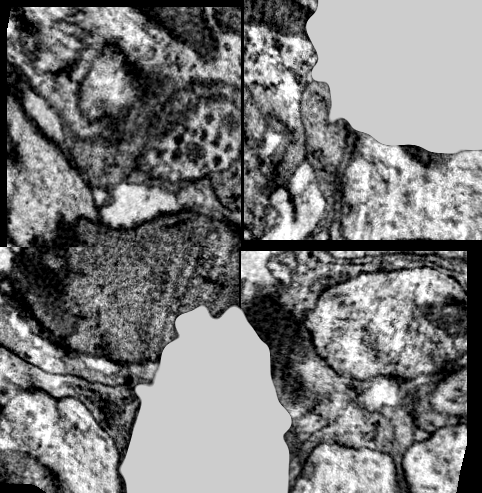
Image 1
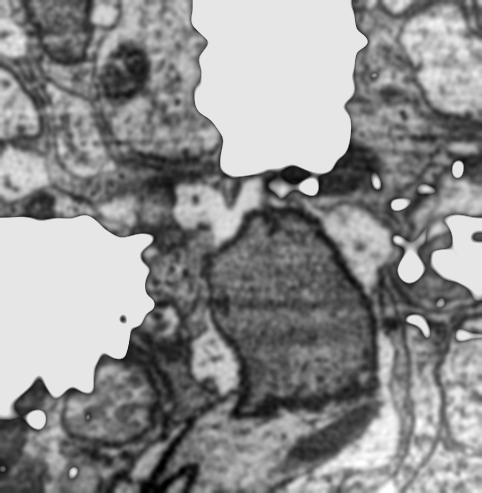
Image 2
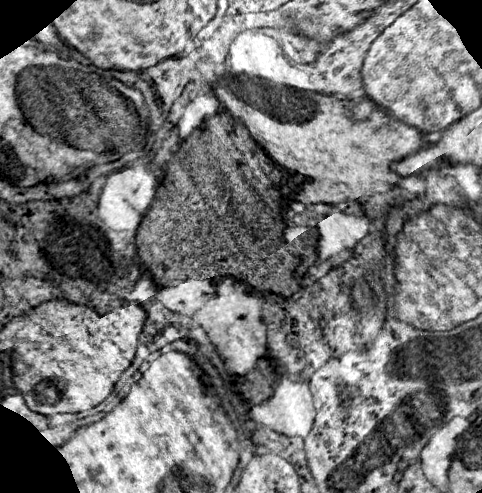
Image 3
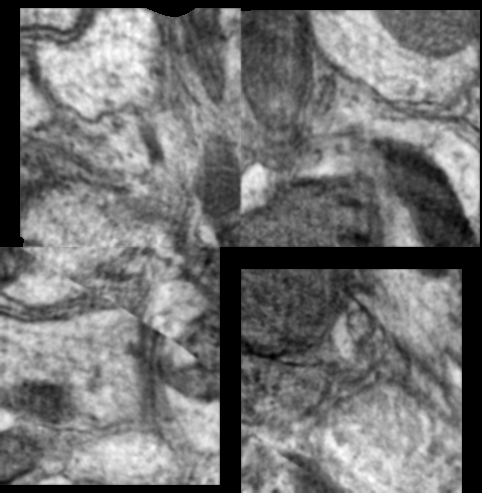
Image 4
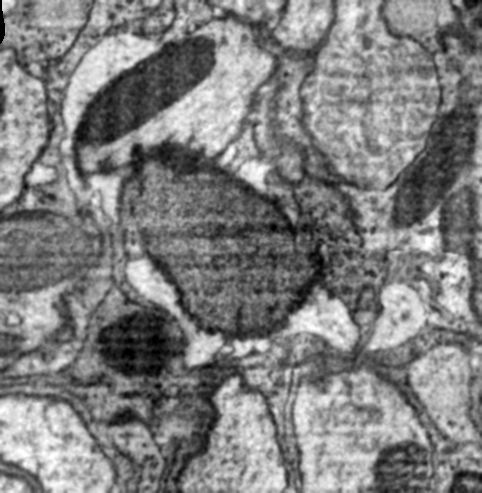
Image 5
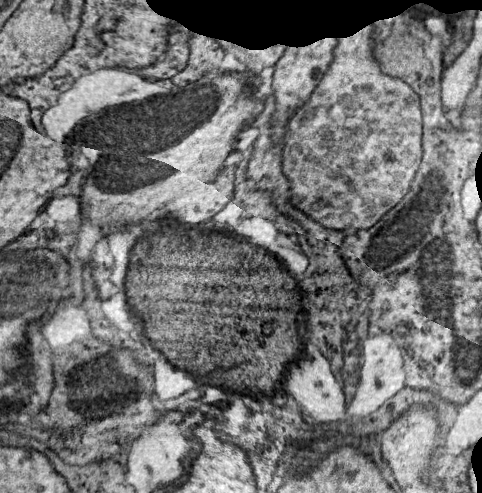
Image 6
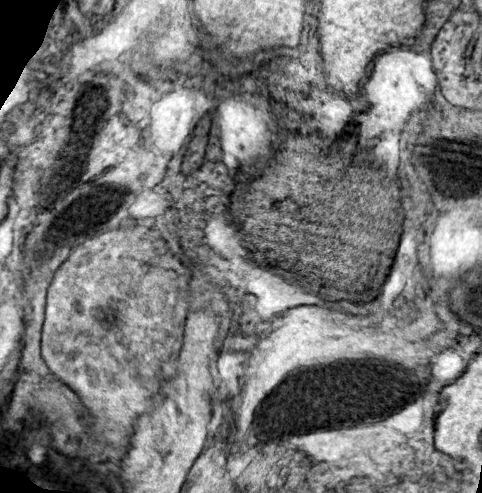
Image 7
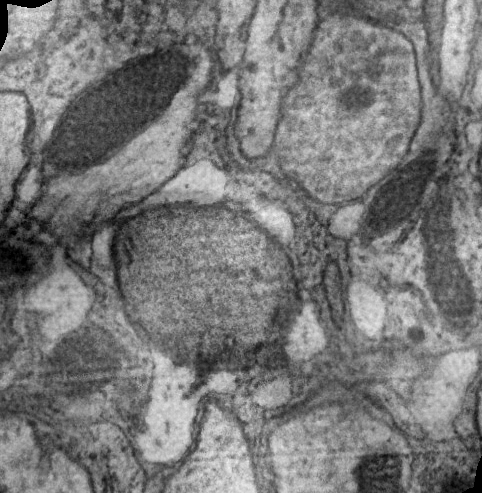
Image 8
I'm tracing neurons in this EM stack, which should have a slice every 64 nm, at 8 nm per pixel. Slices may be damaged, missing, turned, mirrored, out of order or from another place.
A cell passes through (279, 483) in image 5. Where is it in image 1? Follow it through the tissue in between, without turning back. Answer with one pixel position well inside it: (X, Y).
(401, 323)

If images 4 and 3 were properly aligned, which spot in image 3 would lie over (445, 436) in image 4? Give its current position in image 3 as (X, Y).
(460, 206)

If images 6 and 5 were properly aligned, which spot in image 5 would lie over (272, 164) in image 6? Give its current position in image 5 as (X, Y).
(284, 130)

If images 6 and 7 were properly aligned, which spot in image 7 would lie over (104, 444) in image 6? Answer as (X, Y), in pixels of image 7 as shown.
(456, 118)

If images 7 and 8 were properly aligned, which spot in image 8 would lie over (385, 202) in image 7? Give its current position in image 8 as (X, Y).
(151, 305)

